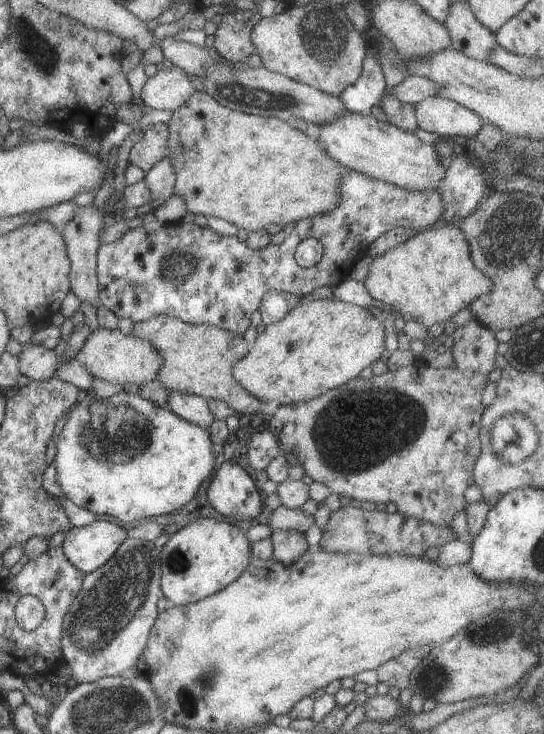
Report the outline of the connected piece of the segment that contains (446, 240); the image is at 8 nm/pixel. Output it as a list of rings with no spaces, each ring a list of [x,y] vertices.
[[[439,223],[423,231],[417,231],[406,242],[388,250],[382,256],[373,258],[364,286],[372,298],[390,304],[396,315],[403,316],[406,321],[414,320],[426,328],[436,322],[450,320],[460,310],[472,304],[472,300],[488,294],[493,287],[492,280],[484,276],[473,263],[467,238],[455,223]]]

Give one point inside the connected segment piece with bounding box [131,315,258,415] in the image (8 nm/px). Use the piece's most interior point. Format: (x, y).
(197, 359)

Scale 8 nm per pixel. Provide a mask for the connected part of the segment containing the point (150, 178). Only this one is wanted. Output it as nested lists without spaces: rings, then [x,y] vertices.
[[[168,156],[160,159],[146,174],[144,180],[148,184],[151,202],[154,202],[154,208],[162,206],[162,202],[166,202],[173,194],[175,185],[176,172],[172,170],[170,158]]]

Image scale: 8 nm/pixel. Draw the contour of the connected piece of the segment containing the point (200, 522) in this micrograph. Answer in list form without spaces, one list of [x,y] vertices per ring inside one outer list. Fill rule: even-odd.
[[[202,517],[188,523],[160,548],[161,591],[170,605],[184,606],[206,598],[234,582],[250,564],[251,543],[236,525]]]

